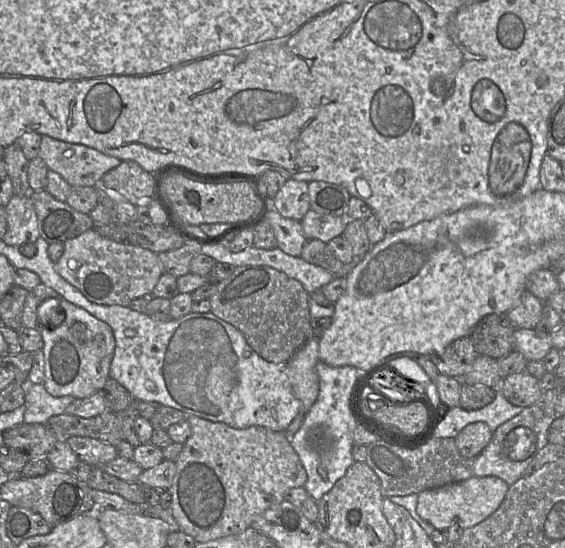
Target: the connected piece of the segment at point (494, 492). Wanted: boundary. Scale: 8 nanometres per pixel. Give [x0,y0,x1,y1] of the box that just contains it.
[417,476,509,529]

